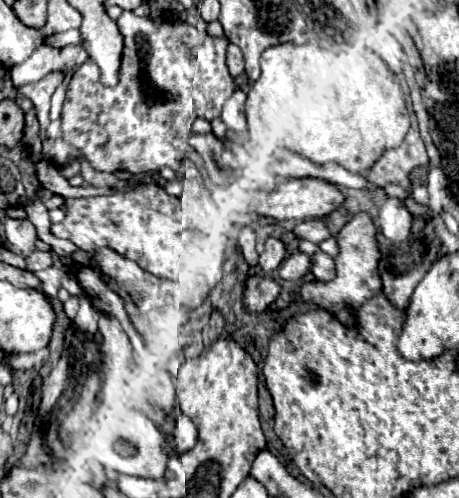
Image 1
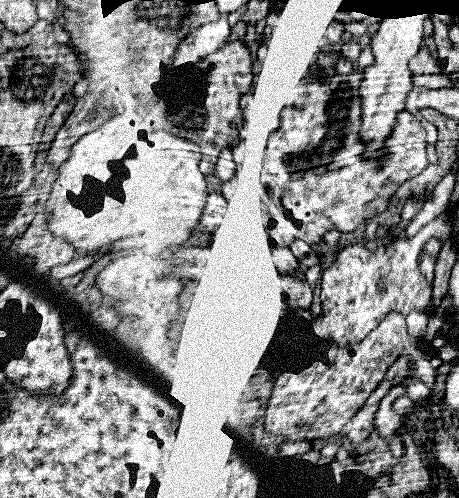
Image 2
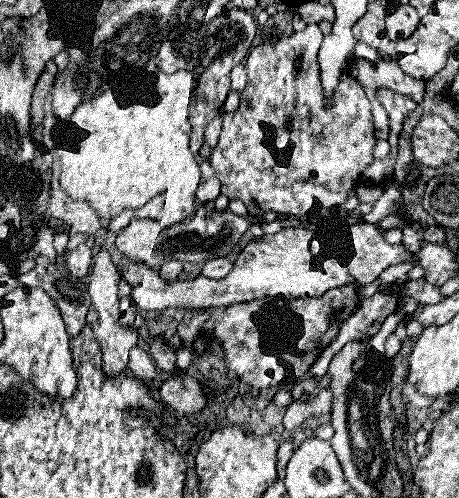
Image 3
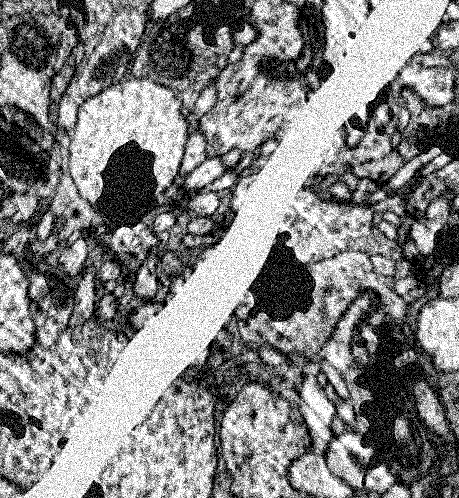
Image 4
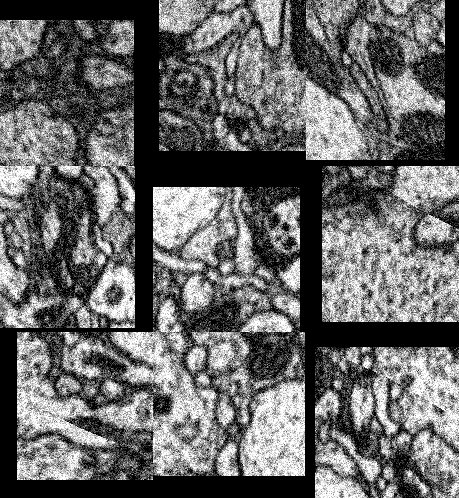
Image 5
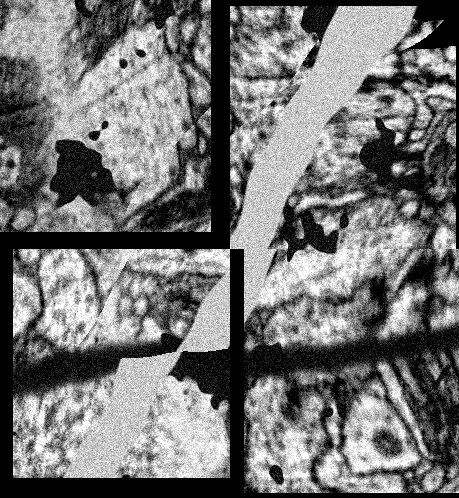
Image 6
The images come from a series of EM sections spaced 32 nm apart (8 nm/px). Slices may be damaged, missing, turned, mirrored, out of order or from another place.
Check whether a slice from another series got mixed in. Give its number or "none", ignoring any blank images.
none

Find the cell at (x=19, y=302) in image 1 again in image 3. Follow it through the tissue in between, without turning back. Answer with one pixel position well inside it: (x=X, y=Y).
(x=440, y=358)

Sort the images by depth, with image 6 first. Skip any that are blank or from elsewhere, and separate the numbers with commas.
6, 3, 1, 5, 2, 4

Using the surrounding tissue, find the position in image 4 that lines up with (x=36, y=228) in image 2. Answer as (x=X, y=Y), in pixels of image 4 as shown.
(x=67, y=186)

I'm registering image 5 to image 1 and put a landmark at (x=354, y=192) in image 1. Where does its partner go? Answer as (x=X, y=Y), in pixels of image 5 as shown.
(x=166, y=271)

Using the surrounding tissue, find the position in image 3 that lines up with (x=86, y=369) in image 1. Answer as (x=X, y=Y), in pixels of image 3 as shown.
(x=363, y=398)

